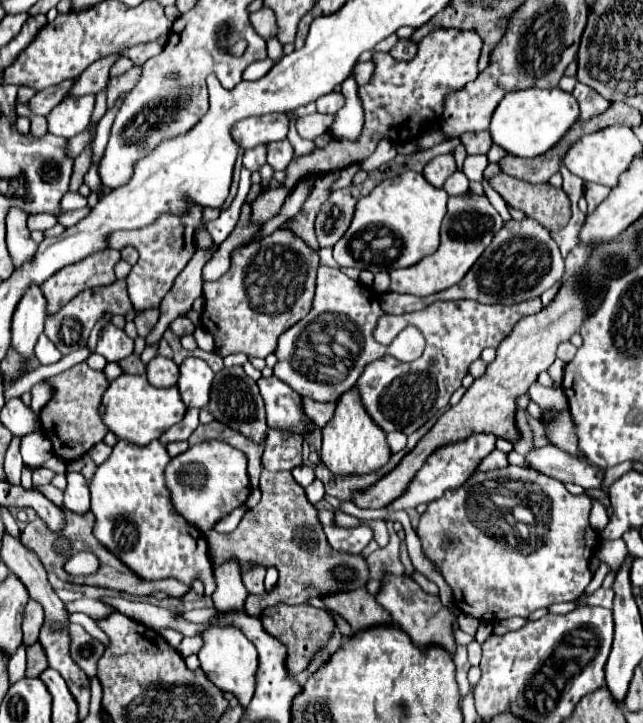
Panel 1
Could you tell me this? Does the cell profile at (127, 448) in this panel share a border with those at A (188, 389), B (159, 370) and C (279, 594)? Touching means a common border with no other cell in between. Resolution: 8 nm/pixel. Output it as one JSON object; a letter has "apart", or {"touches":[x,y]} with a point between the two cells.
{"A":"apart","B":"apart","C":{"touches":[208,551]}}

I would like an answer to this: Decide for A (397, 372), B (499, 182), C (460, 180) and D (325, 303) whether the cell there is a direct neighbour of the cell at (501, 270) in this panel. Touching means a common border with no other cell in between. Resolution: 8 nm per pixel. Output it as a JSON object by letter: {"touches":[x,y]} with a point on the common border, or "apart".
{"A":{"touches":[462,299]},"B":{"touches":[539,222]},"C":"apart","D":{"touches":[381,305]}}

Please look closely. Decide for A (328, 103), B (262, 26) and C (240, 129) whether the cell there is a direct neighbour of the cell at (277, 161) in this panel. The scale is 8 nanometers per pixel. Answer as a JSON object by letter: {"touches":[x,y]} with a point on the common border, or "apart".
{"A":"apart","B":"apart","C":{"touches":[276,140]}}

